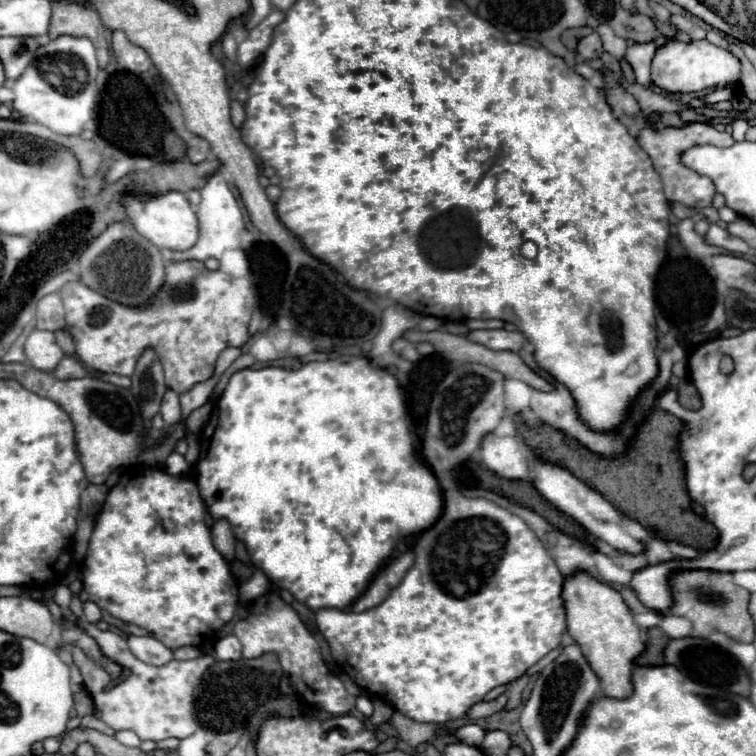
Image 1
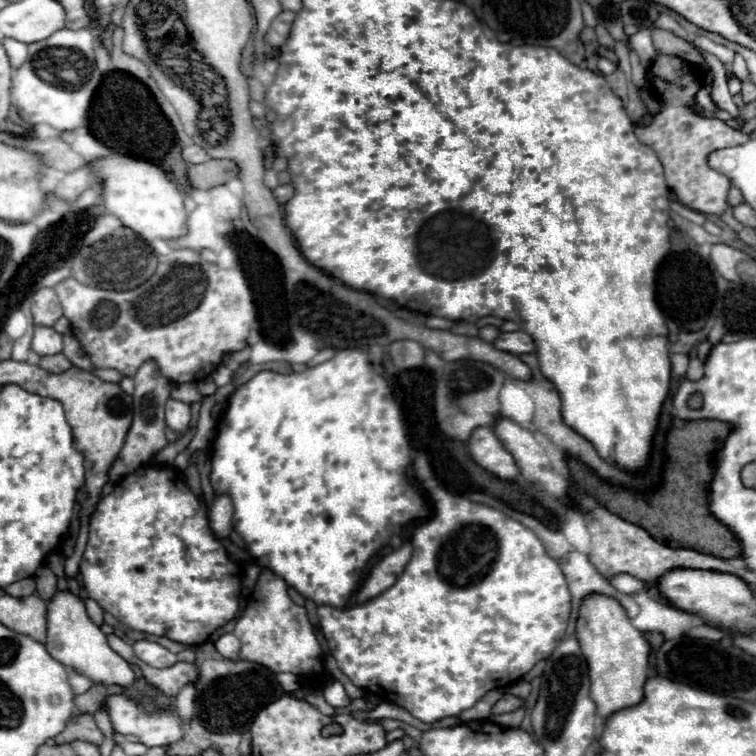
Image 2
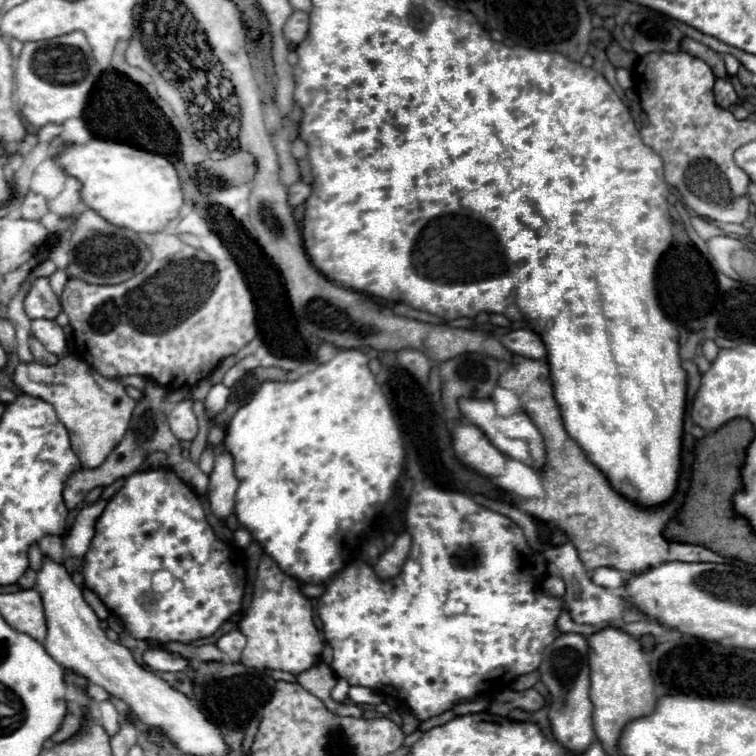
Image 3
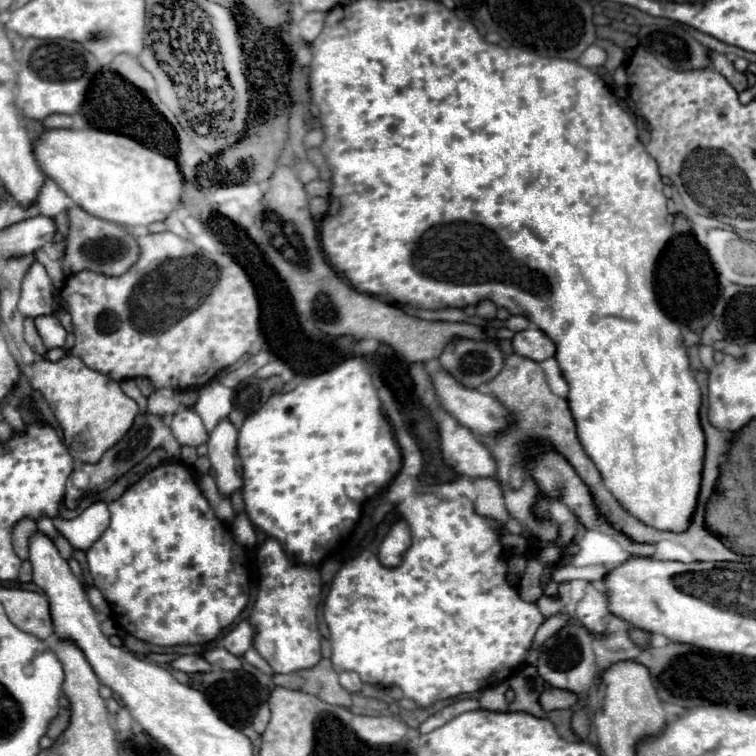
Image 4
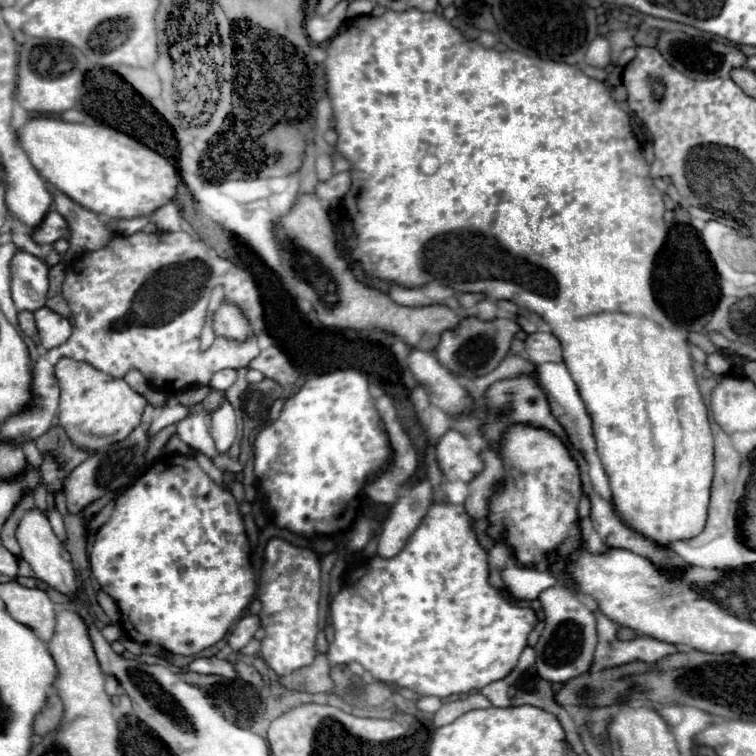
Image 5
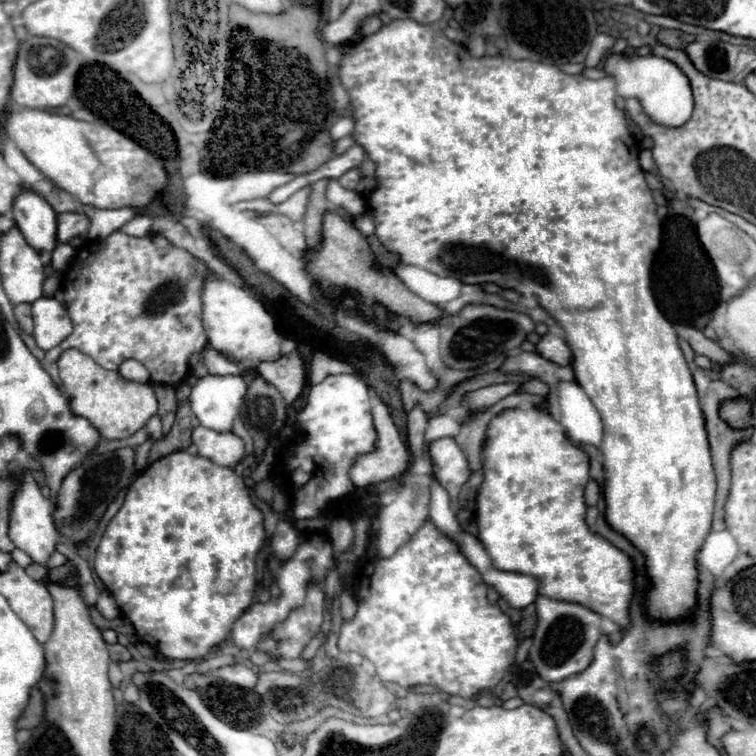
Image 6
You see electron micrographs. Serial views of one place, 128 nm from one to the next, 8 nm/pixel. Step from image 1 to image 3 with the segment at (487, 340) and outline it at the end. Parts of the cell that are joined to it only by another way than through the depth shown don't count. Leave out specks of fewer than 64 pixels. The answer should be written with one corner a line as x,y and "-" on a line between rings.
520,328
520,330
512,330
508,334
504,334
500,338
500,342
512,352
512,354
520,354
526,358
546,358
546,344
542,342
542,338
530,330
530,328

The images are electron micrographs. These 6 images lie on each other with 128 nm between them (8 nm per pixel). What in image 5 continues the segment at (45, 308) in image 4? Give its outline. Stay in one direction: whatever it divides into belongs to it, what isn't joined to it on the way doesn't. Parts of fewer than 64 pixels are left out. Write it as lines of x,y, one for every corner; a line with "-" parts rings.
16,250
10,260
10,292
14,306
18,310
30,310
44,306
46,292
48,292
48,266
44,260

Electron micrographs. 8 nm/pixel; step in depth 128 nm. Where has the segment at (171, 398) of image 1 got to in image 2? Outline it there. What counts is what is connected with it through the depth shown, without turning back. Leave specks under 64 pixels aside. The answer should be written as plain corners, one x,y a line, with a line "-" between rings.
168,400
166,404
166,424
178,434
184,434
190,428
190,404
180,400

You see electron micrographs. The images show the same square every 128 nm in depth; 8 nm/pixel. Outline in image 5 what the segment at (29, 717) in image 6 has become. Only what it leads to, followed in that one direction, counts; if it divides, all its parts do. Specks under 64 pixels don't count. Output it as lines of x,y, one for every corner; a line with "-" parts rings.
50,694
44,710
34,718
34,732
40,736
52,732
52,728
56,728
60,724
60,716
62,716
60,698
56,694

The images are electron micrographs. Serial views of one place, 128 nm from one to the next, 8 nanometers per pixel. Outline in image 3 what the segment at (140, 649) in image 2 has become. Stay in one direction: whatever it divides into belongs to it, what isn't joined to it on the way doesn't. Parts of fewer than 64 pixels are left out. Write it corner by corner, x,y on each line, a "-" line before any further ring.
148,650
144,652
144,662
156,672
180,672
190,666
190,660
166,652
166,650

